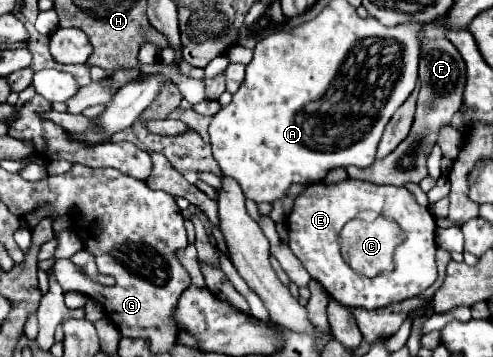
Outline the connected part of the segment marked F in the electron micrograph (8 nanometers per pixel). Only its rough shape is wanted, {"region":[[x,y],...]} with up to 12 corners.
{"region":[[427,40],[409,136],[349,178],[405,186],[463,106],[467,72],[449,40]]}

